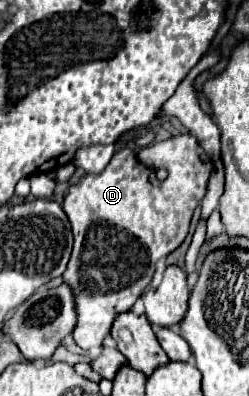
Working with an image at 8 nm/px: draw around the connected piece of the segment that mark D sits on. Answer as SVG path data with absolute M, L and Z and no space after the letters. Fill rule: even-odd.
M182 134L171 137L166 142L152 144L138 152L138 158L132 148L118 148L108 162L108 166L100 174L84 174L76 184L68 188L64 198L64 212L72 224L74 232L74 252L70 264L64 272L64 282L72 284L76 292L76 310L78 310L78 326L74 332L74 340L82 350L102 348L104 338L110 334L110 328L118 314L128 312L134 302L142 296L144 288L150 284L156 262L170 252L174 252L186 238L192 212L196 204L204 198L208 178L214 170L210 156L200 148L194 136ZM172 164L168 178L160 182L152 168L166 168Z

